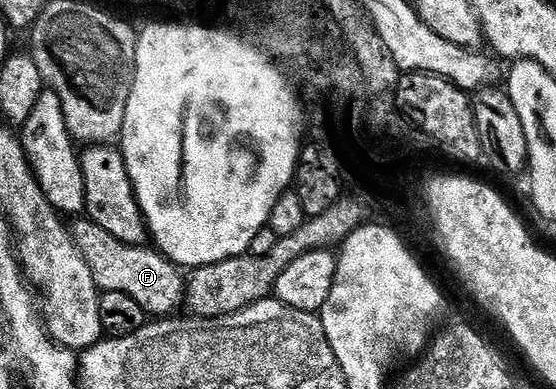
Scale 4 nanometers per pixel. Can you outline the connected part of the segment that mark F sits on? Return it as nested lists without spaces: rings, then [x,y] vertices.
[[[79,219],[71,232],[80,252],[92,271],[94,283],[100,292],[121,292],[128,294],[141,305],[148,316],[167,315],[186,298],[186,280],[182,272],[163,253],[154,248],[131,249],[119,241],[110,230],[97,227],[89,219]]]

